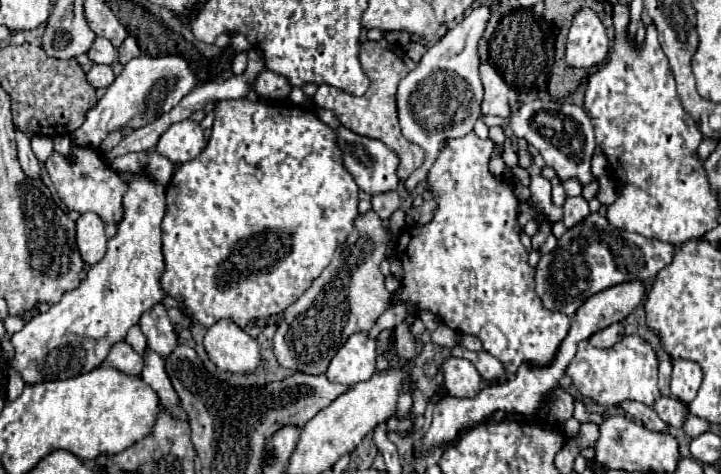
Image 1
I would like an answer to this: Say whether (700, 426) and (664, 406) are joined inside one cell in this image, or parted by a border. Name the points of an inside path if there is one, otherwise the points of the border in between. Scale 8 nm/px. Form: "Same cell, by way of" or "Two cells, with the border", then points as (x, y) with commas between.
Two cells, with the border (682, 428), (685, 417), (687, 416), (688, 412)

